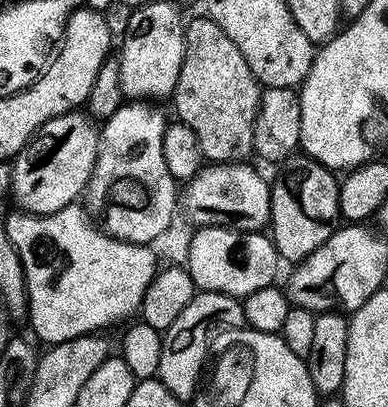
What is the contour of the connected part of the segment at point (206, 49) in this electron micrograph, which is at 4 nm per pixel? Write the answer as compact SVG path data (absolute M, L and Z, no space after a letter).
M200 17L186 24L185 53L181 61L181 73L177 77L175 94L175 111L178 122L189 125L197 137L197 145L201 149L204 160L211 163L238 163L246 160L253 151L253 125L255 113L259 108L261 84L255 80L249 69L249 61L241 57L241 49L229 41L225 29L214 23L212 19Z

